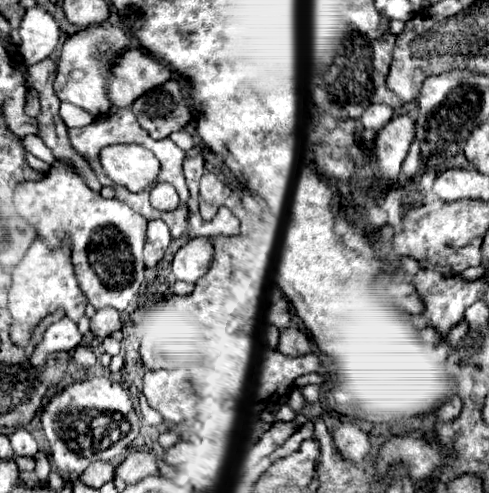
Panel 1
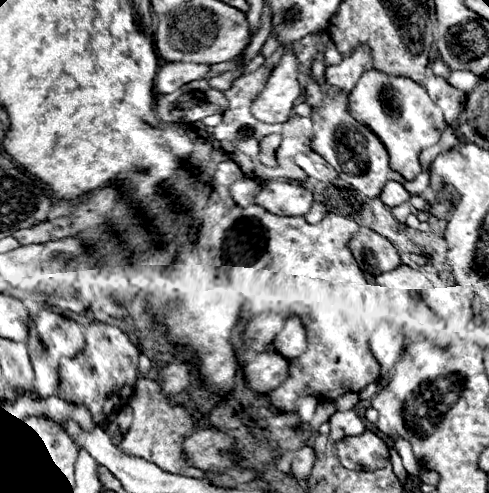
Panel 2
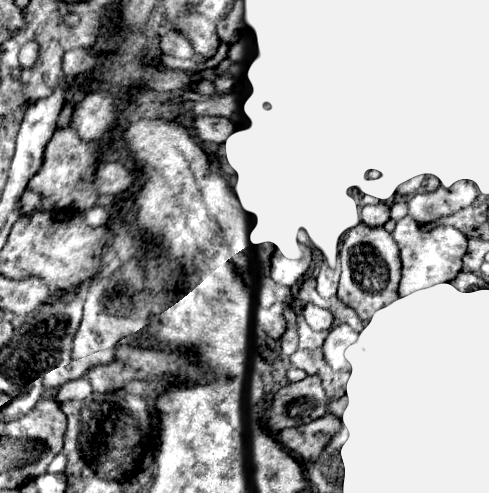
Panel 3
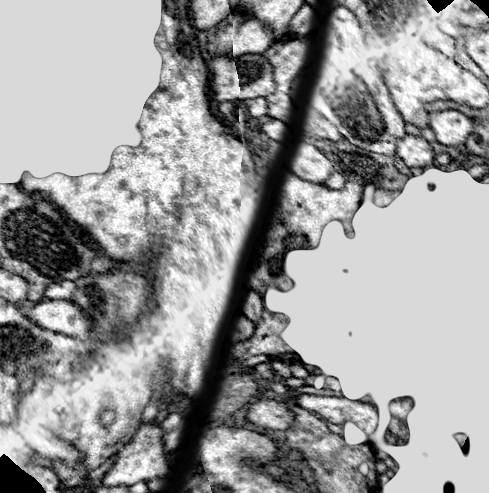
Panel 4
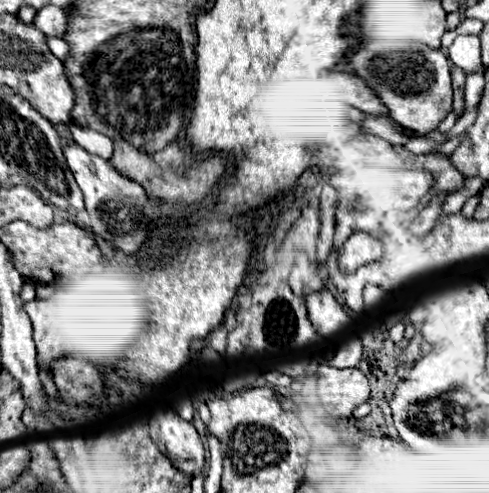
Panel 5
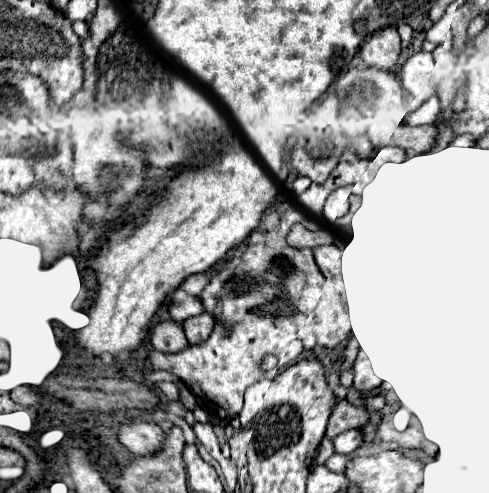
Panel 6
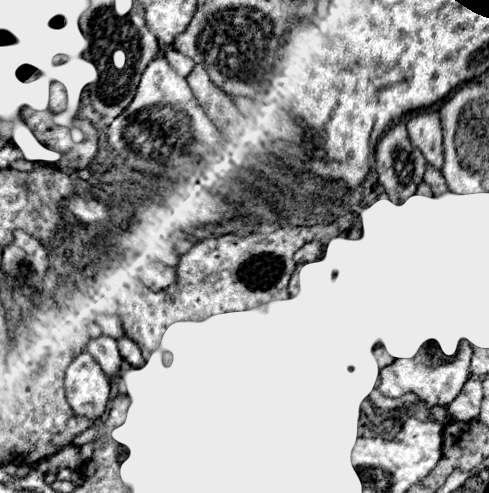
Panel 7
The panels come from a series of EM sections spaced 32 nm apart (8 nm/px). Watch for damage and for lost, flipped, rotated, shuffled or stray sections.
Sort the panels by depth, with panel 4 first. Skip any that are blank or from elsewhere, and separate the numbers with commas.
4, 1, 6, 3, 5, 2, 7

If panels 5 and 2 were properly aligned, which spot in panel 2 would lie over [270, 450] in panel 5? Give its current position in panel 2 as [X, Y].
[447, 392]

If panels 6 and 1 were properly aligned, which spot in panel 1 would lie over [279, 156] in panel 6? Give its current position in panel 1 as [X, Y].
[207, 110]

